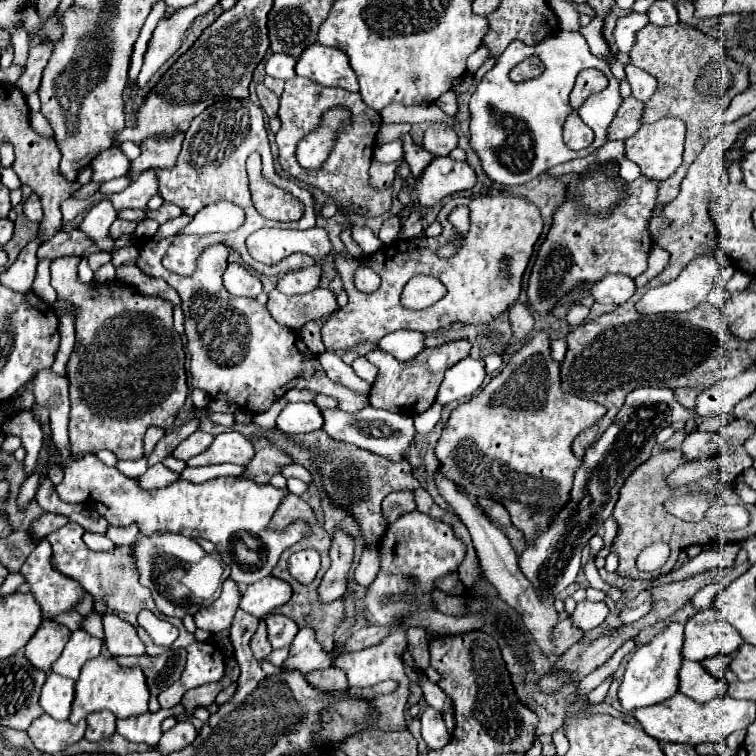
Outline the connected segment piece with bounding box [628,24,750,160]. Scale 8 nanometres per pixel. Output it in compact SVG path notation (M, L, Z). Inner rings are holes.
M646 24L638 30L636 42L628 56L630 64L646 70L658 80L658 90L644 108L644 122L652 122L652 118L664 118L668 114L680 116L686 122L688 132L684 160L694 160L706 142L722 130L724 110L736 94L750 86L748 68L728 56L720 40L708 38L700 30L686 24L674 24L670 28Z

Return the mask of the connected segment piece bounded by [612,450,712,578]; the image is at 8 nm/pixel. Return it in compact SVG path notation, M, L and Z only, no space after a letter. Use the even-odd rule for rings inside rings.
M662 450L662 452L654 452L644 464L640 464L632 476L628 476L626 484L620 488L620 498L614 506L614 512L612 516L616 518L618 526L620 526L620 532L618 536L614 538L614 544L612 544L612 550L618 554L620 558L620 564L618 564L618 572L622 576L628 576L628 578L654 578L656 574L664 574L664 572L670 572L678 560L678 554L680 550L684 550L686 546L692 546L692 544L704 544L704 526L712 526L710 522L706 522L704 518L700 522L684 522L672 514L668 514L664 510L664 502L668 498L672 498L672 492L666 488L666 476L678 468L680 464L684 464L682 460L682 454L680 450ZM654 542L666 542L670 546L670 558L668 562L664 564L664 568L660 568L658 572L640 572L636 568L636 558L640 556L640 552L654 544Z

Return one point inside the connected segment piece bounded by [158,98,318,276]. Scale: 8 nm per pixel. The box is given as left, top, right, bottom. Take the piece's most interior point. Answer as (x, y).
(212, 165)

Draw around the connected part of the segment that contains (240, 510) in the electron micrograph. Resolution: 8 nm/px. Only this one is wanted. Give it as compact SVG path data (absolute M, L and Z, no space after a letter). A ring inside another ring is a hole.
M52 438L44 440L44 448L48 450L48 460L64 466L64 480L56 486L58 496L64 502L92 506L102 518L112 526L130 526L136 524L140 532L174 532L184 534L188 538L204 538L216 546L220 558L230 566L232 580L238 584L254 584L256 580L266 578L280 554L294 546L306 532L304 522L294 522L292 528L282 532L268 532L266 526L280 502L290 494L288 488L274 488L270 484L258 484L248 478L236 476L220 476L206 480L202 484L192 484L188 480L178 480L166 488L144 490L134 478L124 476L118 468L108 468L96 456L84 456L80 460L64 458L60 460L60 452ZM254 538L258 538L264 546L254 546Z

